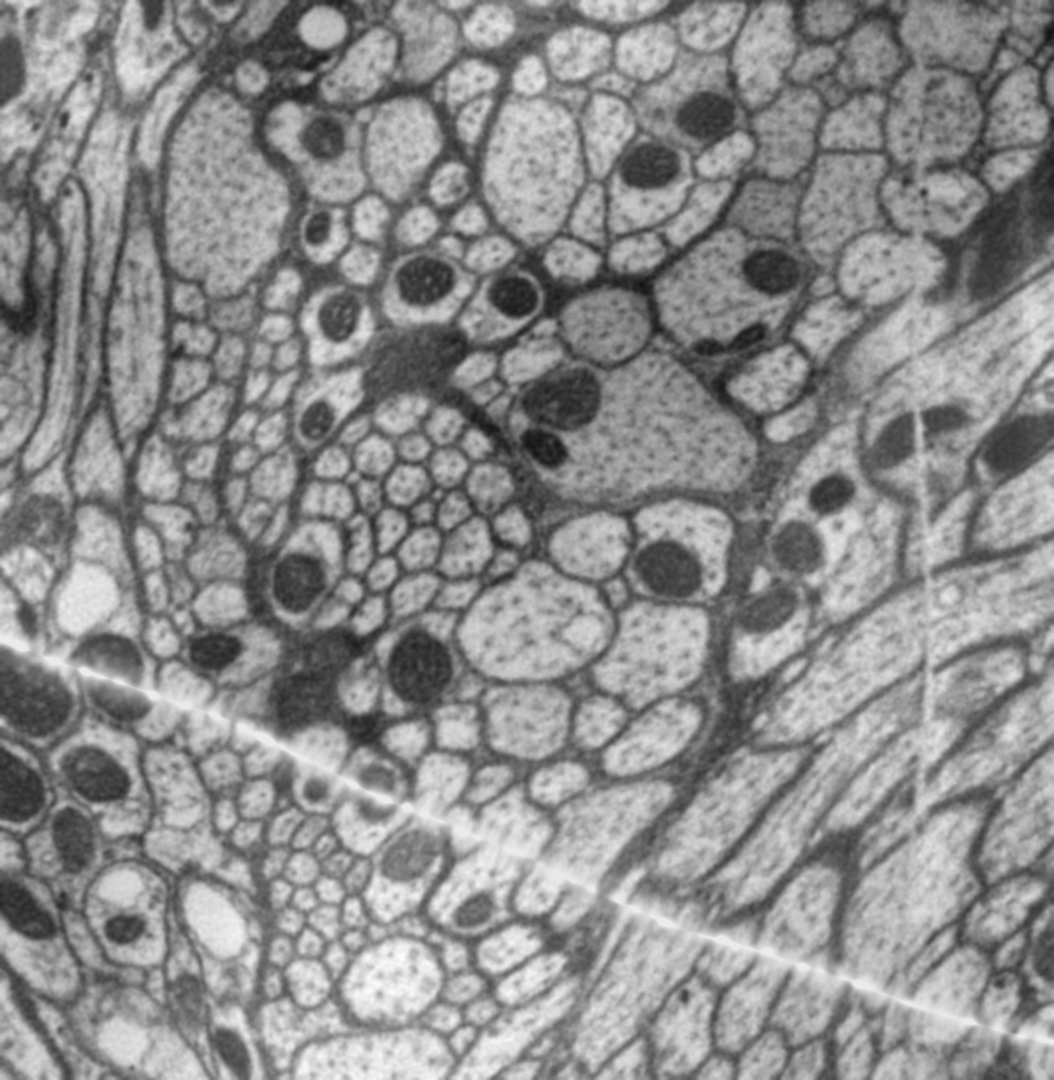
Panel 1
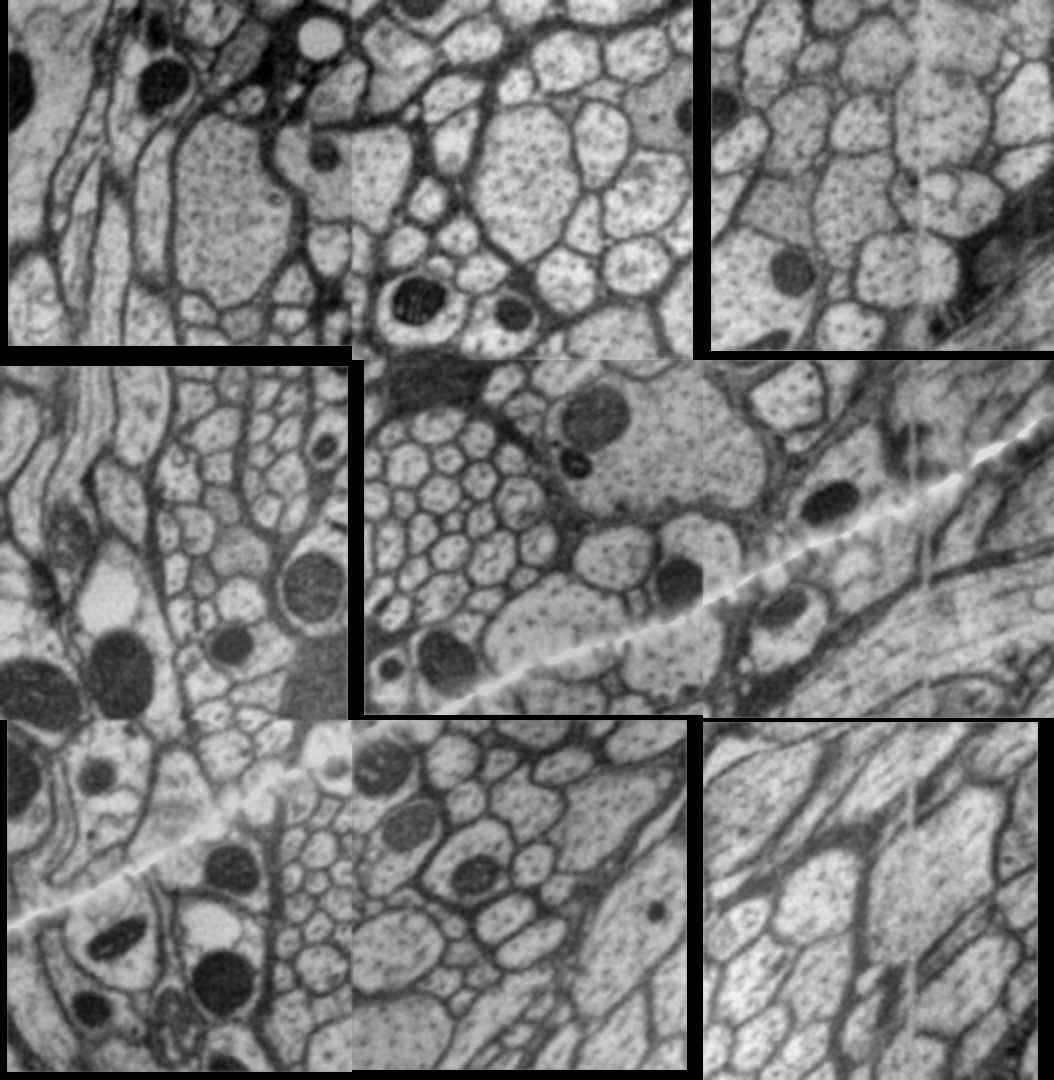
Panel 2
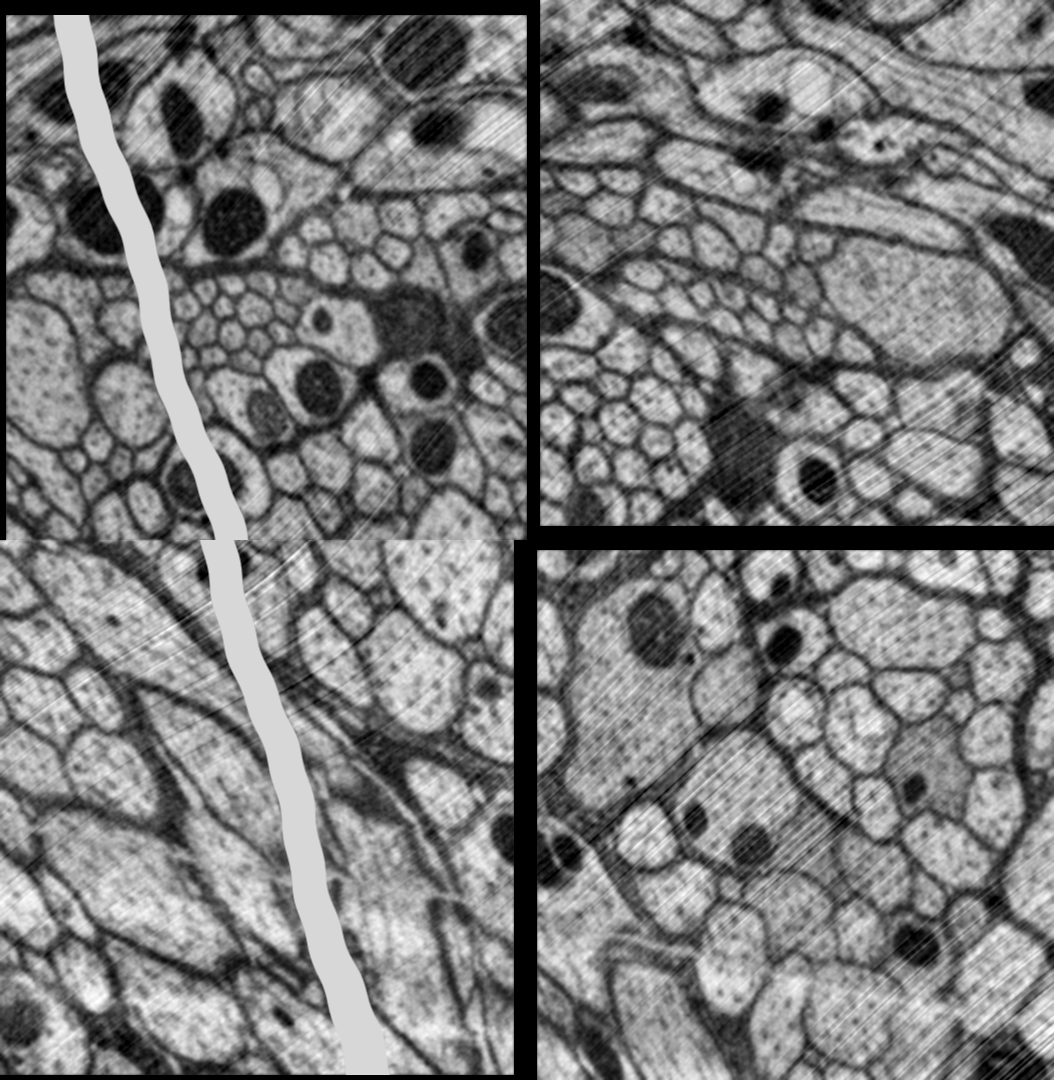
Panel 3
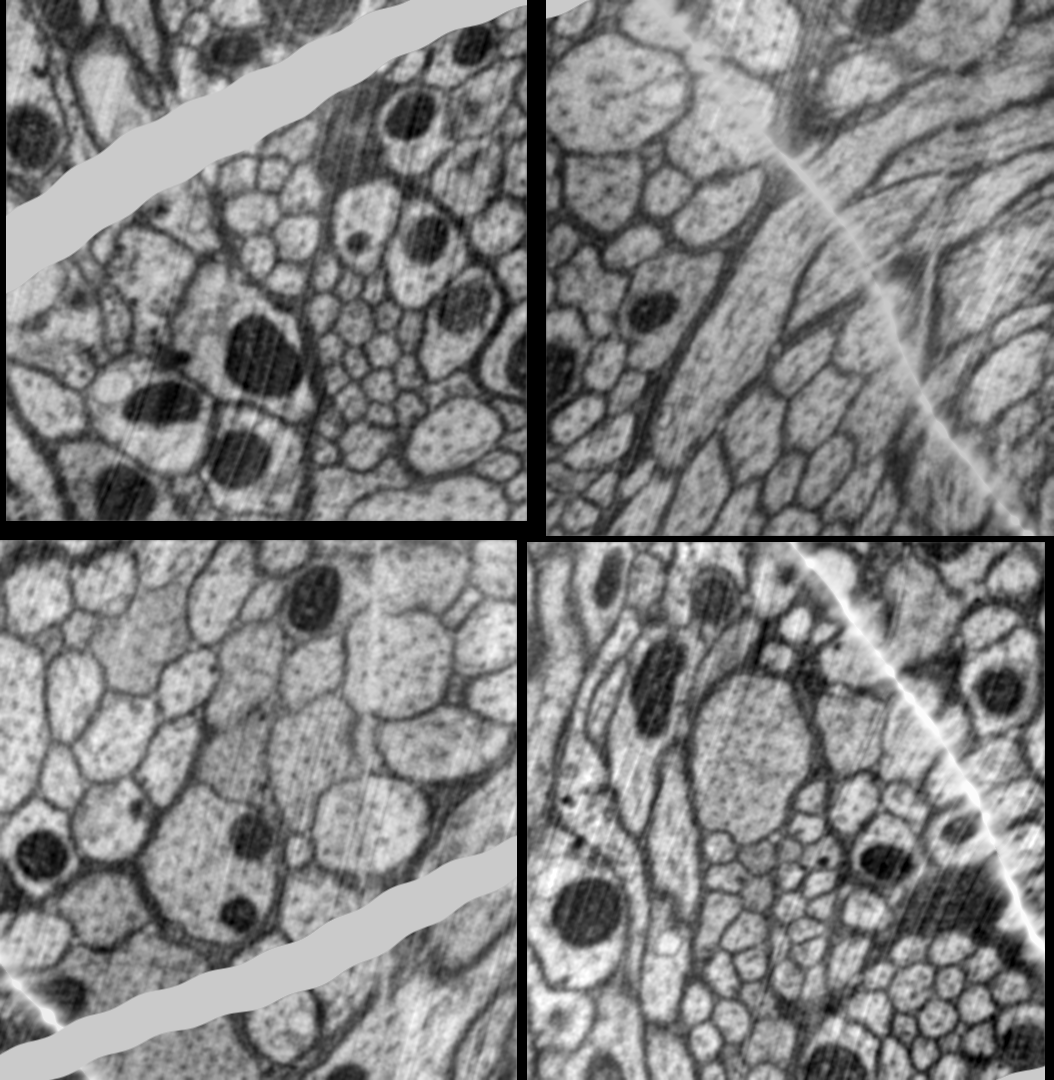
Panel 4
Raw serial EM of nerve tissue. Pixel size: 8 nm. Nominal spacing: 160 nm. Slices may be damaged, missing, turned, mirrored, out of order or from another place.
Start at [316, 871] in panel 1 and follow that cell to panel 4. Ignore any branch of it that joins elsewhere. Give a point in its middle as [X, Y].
[356, 325]

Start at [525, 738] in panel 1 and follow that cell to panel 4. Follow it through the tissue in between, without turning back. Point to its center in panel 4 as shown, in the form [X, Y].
[605, 193]

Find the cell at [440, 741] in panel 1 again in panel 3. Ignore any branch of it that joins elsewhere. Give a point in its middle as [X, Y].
[372, 489]

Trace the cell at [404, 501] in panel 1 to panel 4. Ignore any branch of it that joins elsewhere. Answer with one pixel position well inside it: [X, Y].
[939, 1018]

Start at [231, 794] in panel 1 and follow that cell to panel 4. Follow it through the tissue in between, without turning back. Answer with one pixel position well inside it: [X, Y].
[253, 213]

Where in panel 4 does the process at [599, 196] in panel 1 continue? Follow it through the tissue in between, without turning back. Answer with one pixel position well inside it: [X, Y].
[61, 781]

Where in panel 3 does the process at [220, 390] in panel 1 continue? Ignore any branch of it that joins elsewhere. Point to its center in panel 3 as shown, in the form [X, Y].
[714, 251]

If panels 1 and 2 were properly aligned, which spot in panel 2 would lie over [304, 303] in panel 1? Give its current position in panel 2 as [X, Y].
[313, 308]

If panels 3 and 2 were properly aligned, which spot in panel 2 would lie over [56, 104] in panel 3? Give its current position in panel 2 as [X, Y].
[109, 1034]

